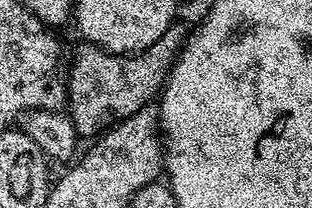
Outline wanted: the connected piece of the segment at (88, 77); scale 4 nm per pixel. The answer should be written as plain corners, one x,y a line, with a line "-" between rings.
180,24
171,25
163,36
159,36
159,40
155,40
155,44
140,54
109,54
95,44
78,41
64,75
67,113
78,135
100,135
114,124
148,107
160,95
186,37
187,30

